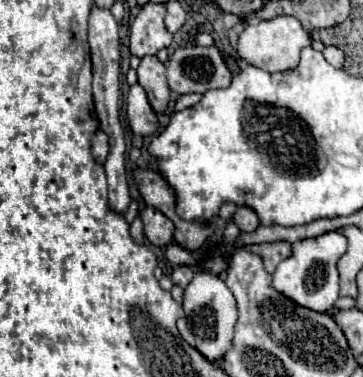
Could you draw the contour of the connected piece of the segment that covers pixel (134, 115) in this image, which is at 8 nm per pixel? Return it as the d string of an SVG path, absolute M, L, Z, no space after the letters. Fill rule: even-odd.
M139 84L131 86L131 90L129 90L127 118L129 118L129 126L131 126L133 134L139 134L139 136L151 136L159 128L159 116L153 110L153 106L149 104L149 98Z

